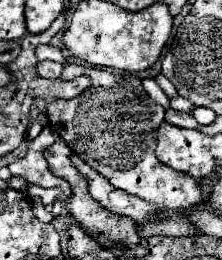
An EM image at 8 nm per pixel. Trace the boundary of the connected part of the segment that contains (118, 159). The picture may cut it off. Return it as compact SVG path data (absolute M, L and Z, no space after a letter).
M71 63L63 67L61 81L71 81L77 75L91 77L89 89L75 99L55 99L47 103L49 125L73 149L73 153L77 153L93 171L103 175L113 187L161 207L161 219L157 219L157 223L149 223L149 227L139 225L141 237L197 235L197 231L185 223L185 215L181 215L181 211L203 205L199 181L189 179L187 175L177 175L177 171L169 171L169 167L157 163L155 157L155 137L163 123L165 109L149 99L141 79L135 75L113 75L105 69Z

